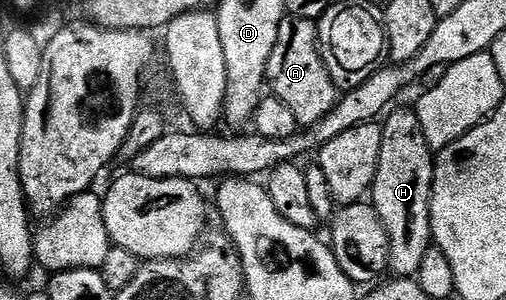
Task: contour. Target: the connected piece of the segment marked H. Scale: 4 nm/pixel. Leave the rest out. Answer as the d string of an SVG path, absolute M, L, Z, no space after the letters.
M414 107L398 108L388 111L381 124L381 158L377 162L377 174L371 185L369 200L391 238L390 271L400 277L411 278L418 273L425 250L433 246L431 187L435 156L429 142L425 142L425 130L421 130Z

